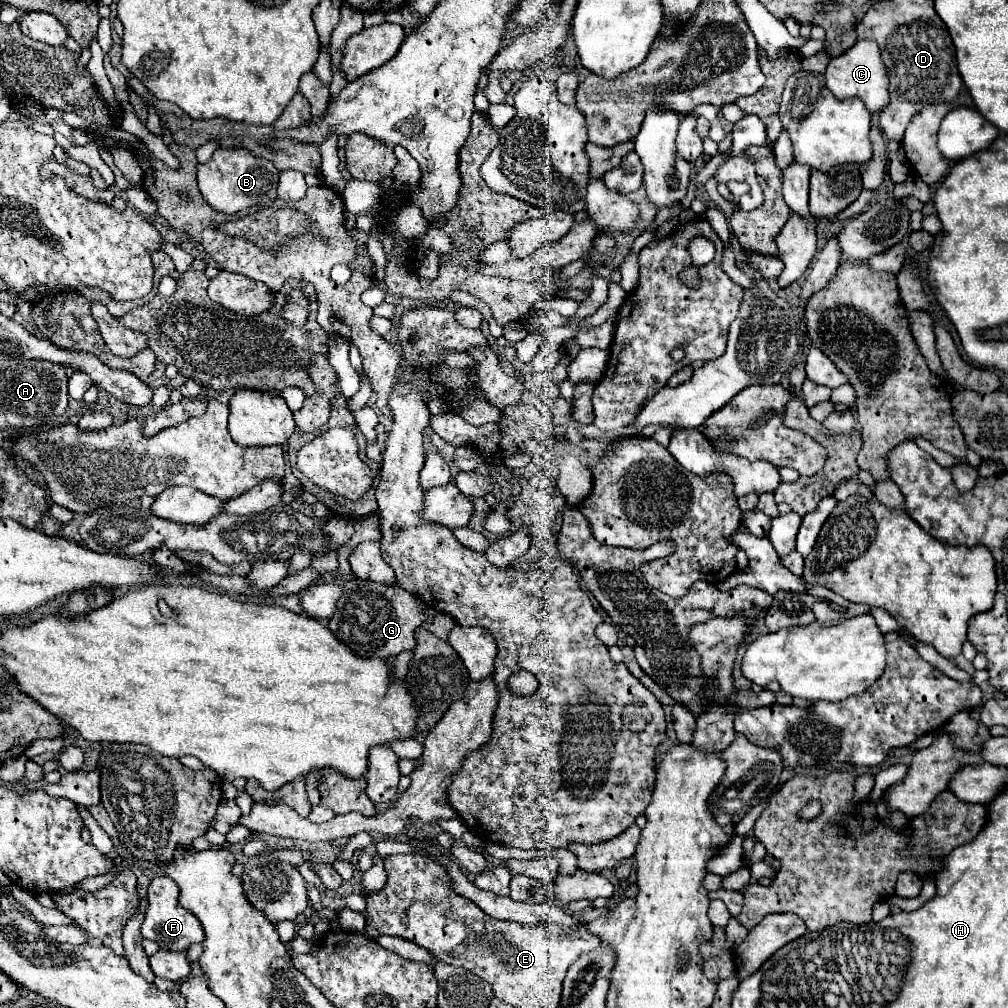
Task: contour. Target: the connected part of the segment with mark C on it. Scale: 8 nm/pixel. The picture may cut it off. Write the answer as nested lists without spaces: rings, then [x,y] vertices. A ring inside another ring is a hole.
[[[858,40],[844,54],[832,58],[824,72],[824,78],[826,78],[826,88],[838,100],[856,96],[864,102],[864,106],[870,112],[880,112],[888,102],[888,78],[884,74],[884,62],[880,58],[880,50],[878,50],[876,42],[872,42],[872,40]]]

